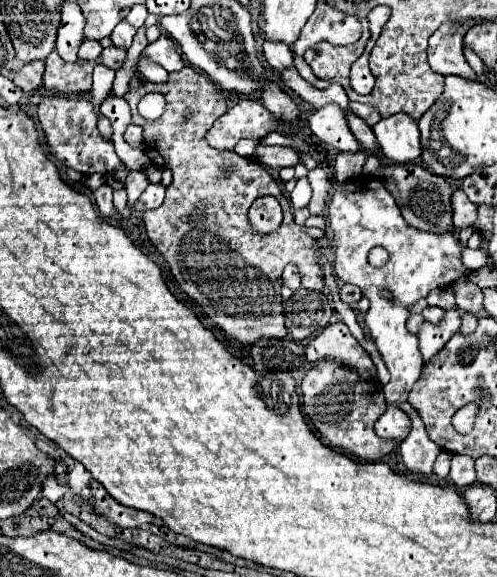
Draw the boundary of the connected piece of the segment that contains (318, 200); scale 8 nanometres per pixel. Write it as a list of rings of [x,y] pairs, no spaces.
[[[315,168],[315,170],[309,172],[307,178],[309,178],[309,184],[313,188],[309,210],[311,210],[311,214],[323,216],[325,214],[325,202],[327,202],[327,196],[329,196],[329,180],[327,180],[327,174],[321,168]]]

